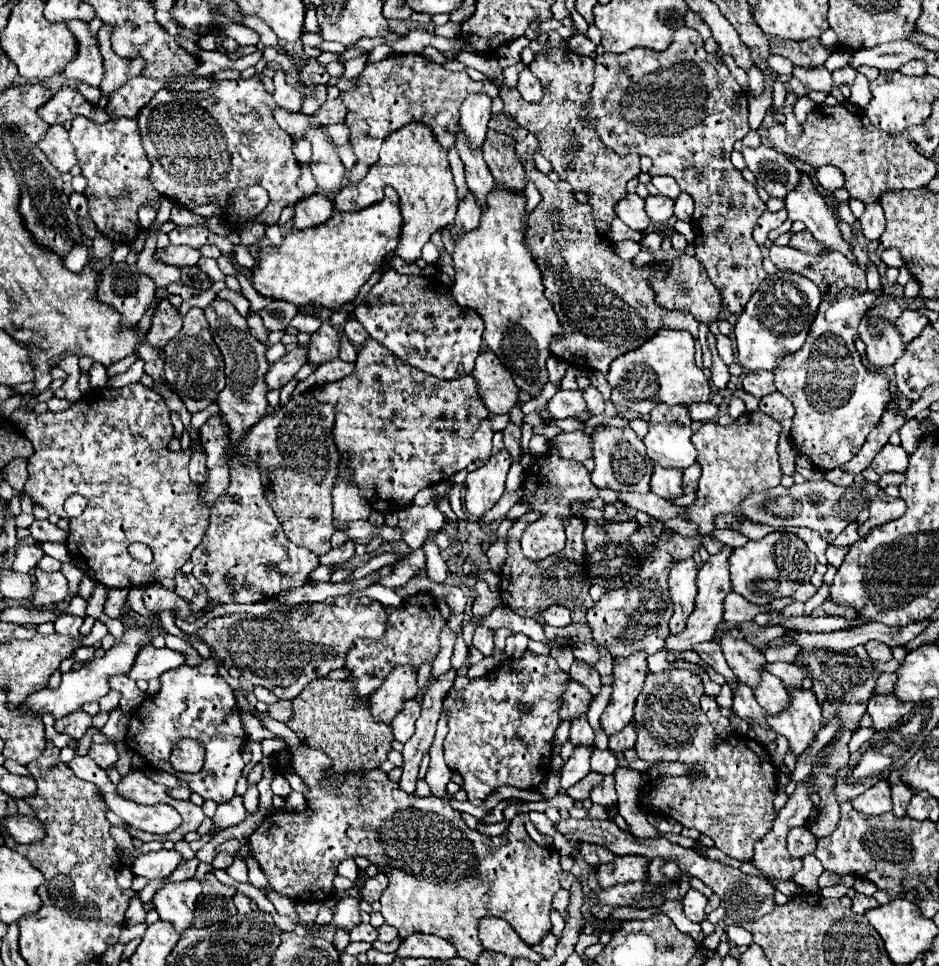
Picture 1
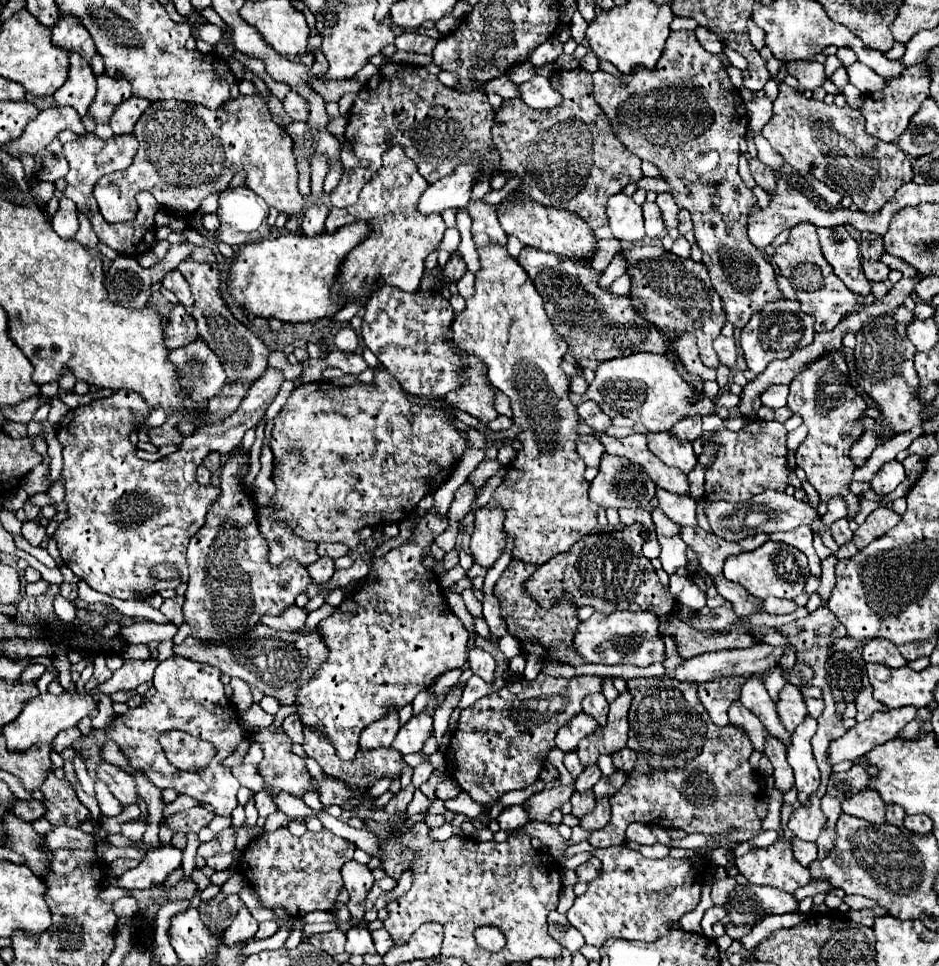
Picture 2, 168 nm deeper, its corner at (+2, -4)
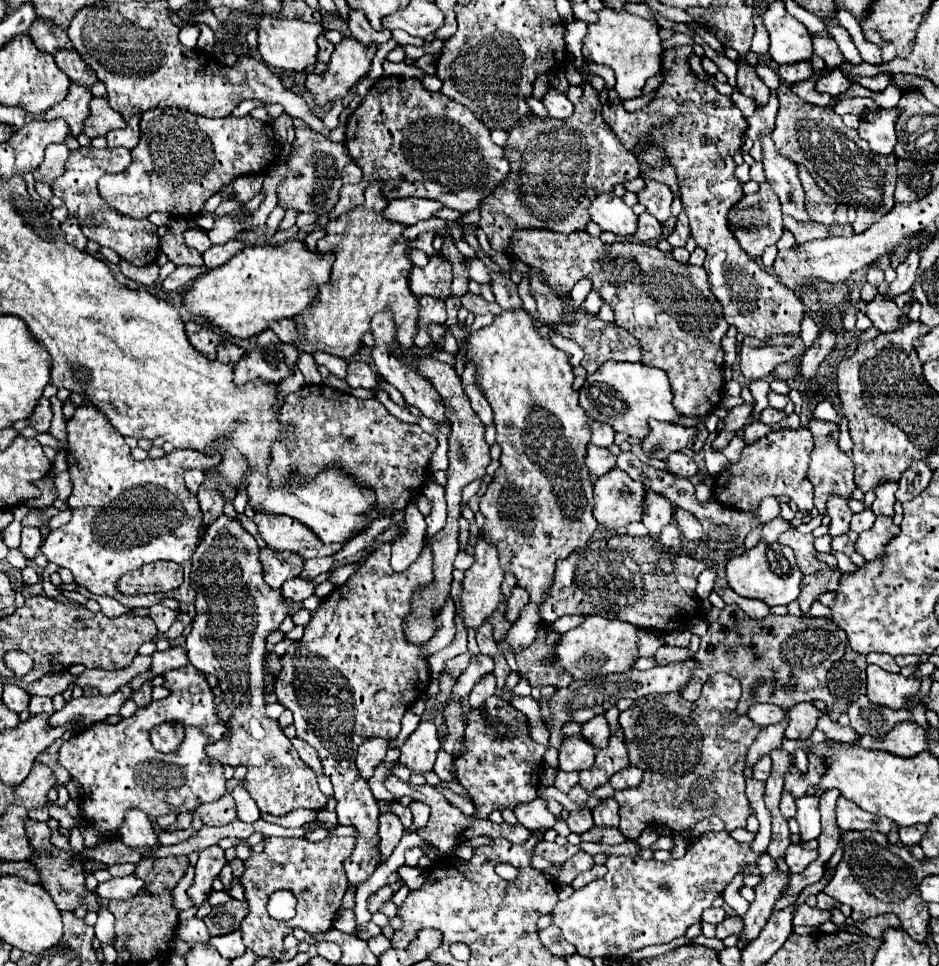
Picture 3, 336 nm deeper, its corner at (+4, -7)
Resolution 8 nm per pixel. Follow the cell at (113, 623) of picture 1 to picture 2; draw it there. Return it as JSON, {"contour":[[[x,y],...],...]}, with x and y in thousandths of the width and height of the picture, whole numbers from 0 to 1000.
{"contour":[[[158,680],[158,682],[132,682],[132,688],[121,695],[121,699],[109,707],[104,713],[111,715],[113,719],[121,717],[121,715],[141,715],[145,713],[147,709],[151,707],[160,707],[162,705],[162,699],[164,699],[164,693],[168,690],[168,682],[164,680]]]}

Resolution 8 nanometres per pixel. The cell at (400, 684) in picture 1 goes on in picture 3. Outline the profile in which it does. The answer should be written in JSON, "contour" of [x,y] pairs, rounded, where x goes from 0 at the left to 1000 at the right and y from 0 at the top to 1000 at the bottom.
{"contour":[[[392,764],[379,781],[379,795],[383,799],[383,805],[392,807],[398,801],[398,795],[407,789],[407,785],[411,783],[413,776],[413,768],[407,764]]]}

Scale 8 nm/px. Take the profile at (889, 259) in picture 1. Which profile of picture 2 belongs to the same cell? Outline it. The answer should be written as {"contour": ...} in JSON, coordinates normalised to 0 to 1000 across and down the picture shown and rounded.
{"contour":[[[918,268],[918,276],[920,276],[920,283],[927,291],[941,291],[948,283],[948,276],[941,274],[939,270],[922,270]]]}

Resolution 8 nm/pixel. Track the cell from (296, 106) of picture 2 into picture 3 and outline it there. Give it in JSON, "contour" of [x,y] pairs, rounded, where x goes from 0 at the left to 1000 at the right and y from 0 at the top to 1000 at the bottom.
{"contour":[[[315,133],[315,145],[311,149],[311,164],[305,168],[307,172],[305,186],[298,188],[298,193],[294,195],[296,213],[302,217],[313,217],[317,222],[322,219],[334,219],[337,224],[351,222],[362,203],[362,195],[364,195],[362,180],[373,166],[375,164],[368,161],[366,149],[358,149],[334,135]]]}

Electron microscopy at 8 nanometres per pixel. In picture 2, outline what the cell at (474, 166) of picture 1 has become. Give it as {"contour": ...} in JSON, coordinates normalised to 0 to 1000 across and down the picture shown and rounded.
{"contour":[[[501,206],[496,216],[503,225],[503,245],[507,256],[522,254],[522,252],[539,254],[539,241],[530,233],[526,212],[520,212],[515,206]]]}

